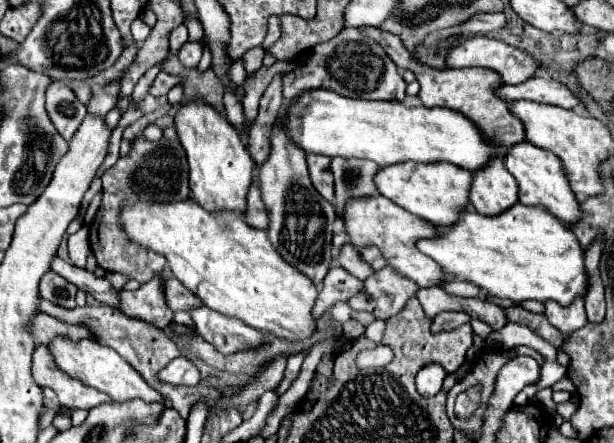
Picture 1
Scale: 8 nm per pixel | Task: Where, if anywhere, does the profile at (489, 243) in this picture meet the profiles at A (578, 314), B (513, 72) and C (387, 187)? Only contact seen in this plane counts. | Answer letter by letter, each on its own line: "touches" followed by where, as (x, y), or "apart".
A: touches (563, 304)
B: apart
C: touches (455, 220)

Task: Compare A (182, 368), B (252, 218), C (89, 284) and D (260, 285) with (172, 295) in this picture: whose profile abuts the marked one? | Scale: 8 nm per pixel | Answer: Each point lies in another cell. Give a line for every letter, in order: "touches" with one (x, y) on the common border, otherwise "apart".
A: apart
B: apart
C: apart
D: touches (186, 287)

